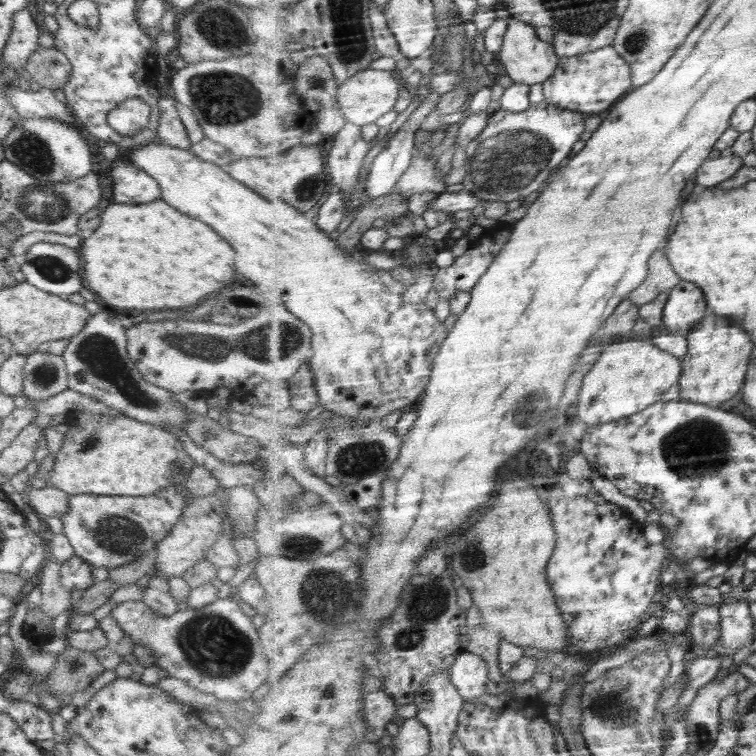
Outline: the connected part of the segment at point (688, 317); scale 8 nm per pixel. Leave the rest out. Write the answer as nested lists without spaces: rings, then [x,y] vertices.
[[[683,280],[671,291],[665,308],[664,327],[674,334],[690,335],[700,320],[706,318],[708,306],[704,289],[698,284]]]

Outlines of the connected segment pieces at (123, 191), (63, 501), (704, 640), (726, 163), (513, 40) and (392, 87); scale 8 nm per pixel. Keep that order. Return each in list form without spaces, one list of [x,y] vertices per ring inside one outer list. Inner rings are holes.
[[[128,159],[118,160],[112,168],[114,200],[120,204],[146,204],[160,199],[156,179]]]
[[[48,484],[46,488],[32,488],[28,492],[30,505],[27,508],[34,510],[42,519],[59,517],[68,510],[68,499],[69,494]]]
[[[701,605],[693,614],[691,620],[691,634],[694,642],[703,644],[704,648],[711,648],[716,640],[722,636],[722,613],[719,605]]]
[[[723,153],[715,159],[708,159],[698,172],[698,184],[702,186],[716,186],[736,176],[742,167],[745,166],[745,160],[741,156],[732,153]]]
[[[511,17],[509,21],[510,28],[500,51],[501,62],[507,70],[507,74],[516,83],[543,85],[556,74],[561,56],[554,44],[541,39],[536,25],[528,24],[514,17]]]
[[[368,69],[353,76],[347,83],[339,88],[339,103],[348,123],[360,126],[373,124],[392,112],[400,100],[402,83],[394,76],[394,71]]]

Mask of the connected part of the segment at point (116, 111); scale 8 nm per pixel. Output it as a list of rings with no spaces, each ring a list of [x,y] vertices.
[[[131,96],[108,112],[107,123],[124,136],[134,136],[149,121],[151,108],[147,102]]]

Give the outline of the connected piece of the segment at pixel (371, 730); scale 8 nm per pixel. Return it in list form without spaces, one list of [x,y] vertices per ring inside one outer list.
[[[386,691],[364,696],[363,704],[364,716],[368,722],[366,742],[376,743],[380,738],[385,738],[390,723],[397,721],[399,707],[392,694]]]

